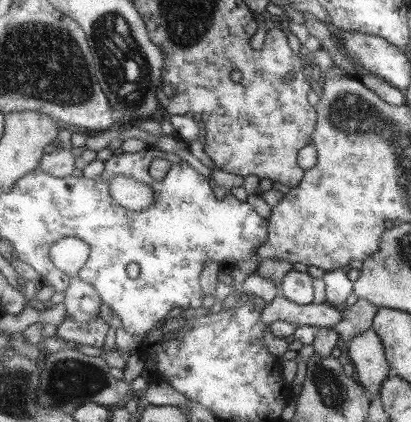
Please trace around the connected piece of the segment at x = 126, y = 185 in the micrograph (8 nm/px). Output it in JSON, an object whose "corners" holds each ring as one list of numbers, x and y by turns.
{"corners":[[113,176,108,191,116,204,126,210,141,211,154,200,152,189,147,184,125,176]]}

